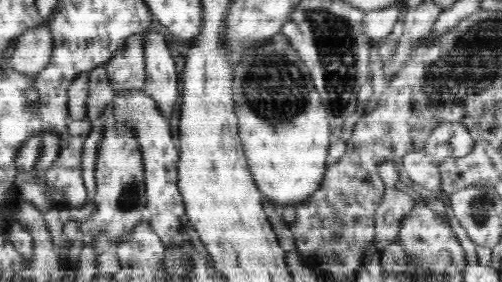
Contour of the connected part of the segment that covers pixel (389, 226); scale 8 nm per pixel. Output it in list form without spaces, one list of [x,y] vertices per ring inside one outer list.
[[[386,188],[383,199],[375,213],[375,247],[381,252],[383,247],[394,242],[400,232],[403,218],[415,207],[411,196],[397,188]]]

